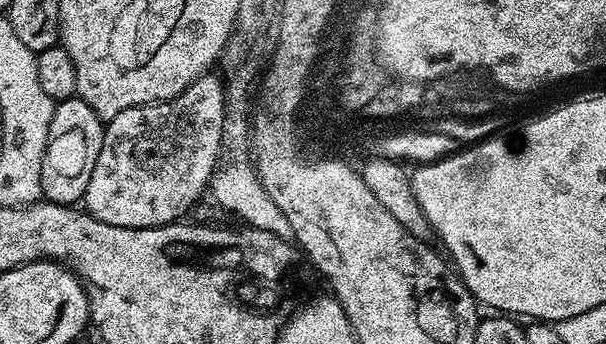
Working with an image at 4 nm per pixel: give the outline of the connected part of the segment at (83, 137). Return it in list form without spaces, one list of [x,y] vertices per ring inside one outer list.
[[[74,96],[54,105],[41,169],[44,201],[72,206],[84,199],[91,172],[95,172],[95,160],[99,160],[99,148],[103,148],[105,127],[103,119],[82,98]]]

